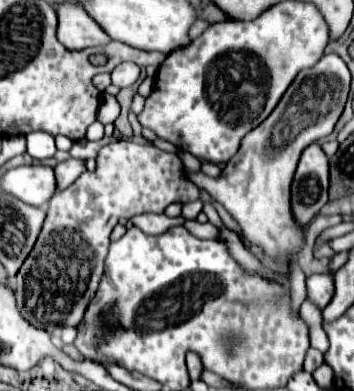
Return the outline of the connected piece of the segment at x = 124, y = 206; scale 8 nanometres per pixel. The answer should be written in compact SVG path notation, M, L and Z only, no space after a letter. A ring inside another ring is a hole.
M142 136L104 146L96 160L98 168L94 172L80 174L74 184L52 196L38 242L16 276L18 308L34 326L44 322L80 324L104 272L108 236L120 218L144 212L160 214L172 202L186 204L200 198L198 186L184 176L182 160L175 153L158 150ZM46 302L52 306L46 306Z

